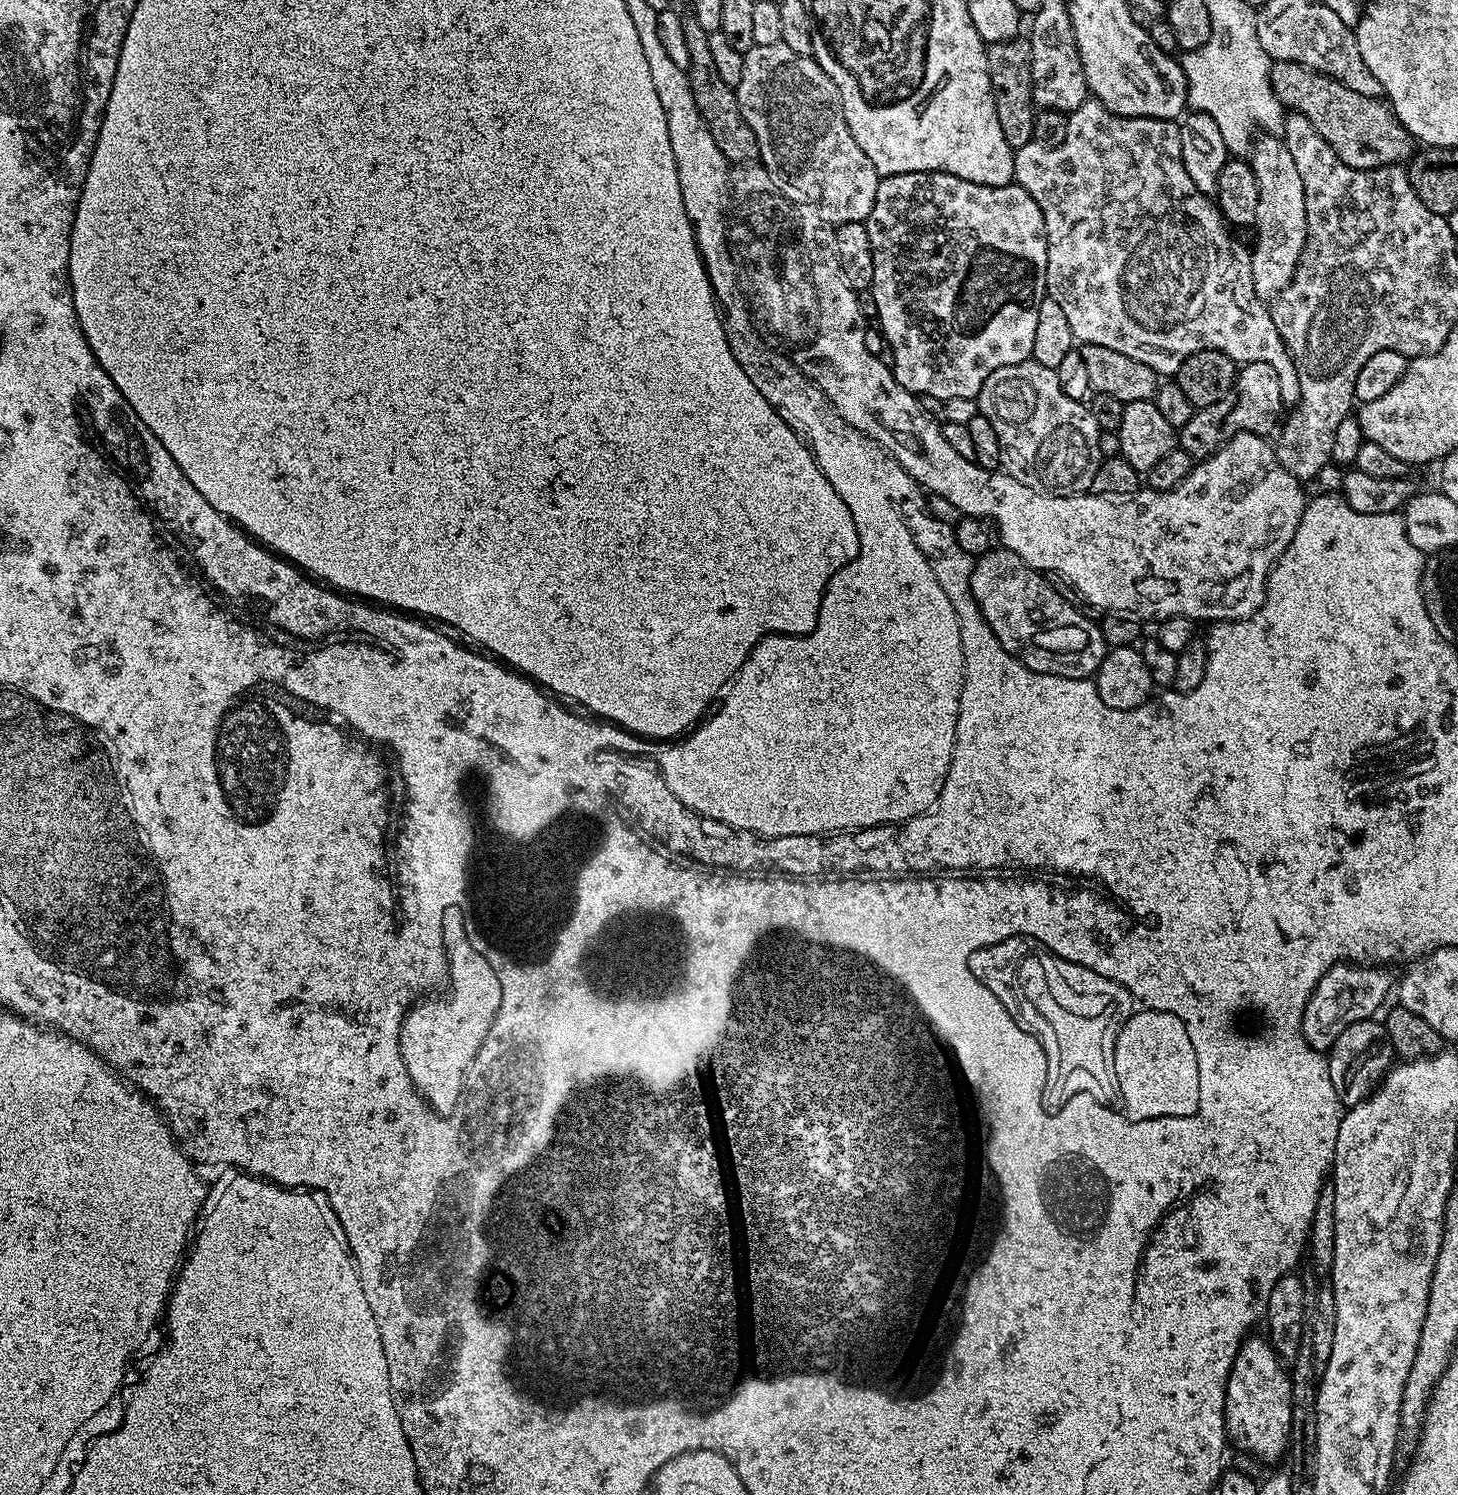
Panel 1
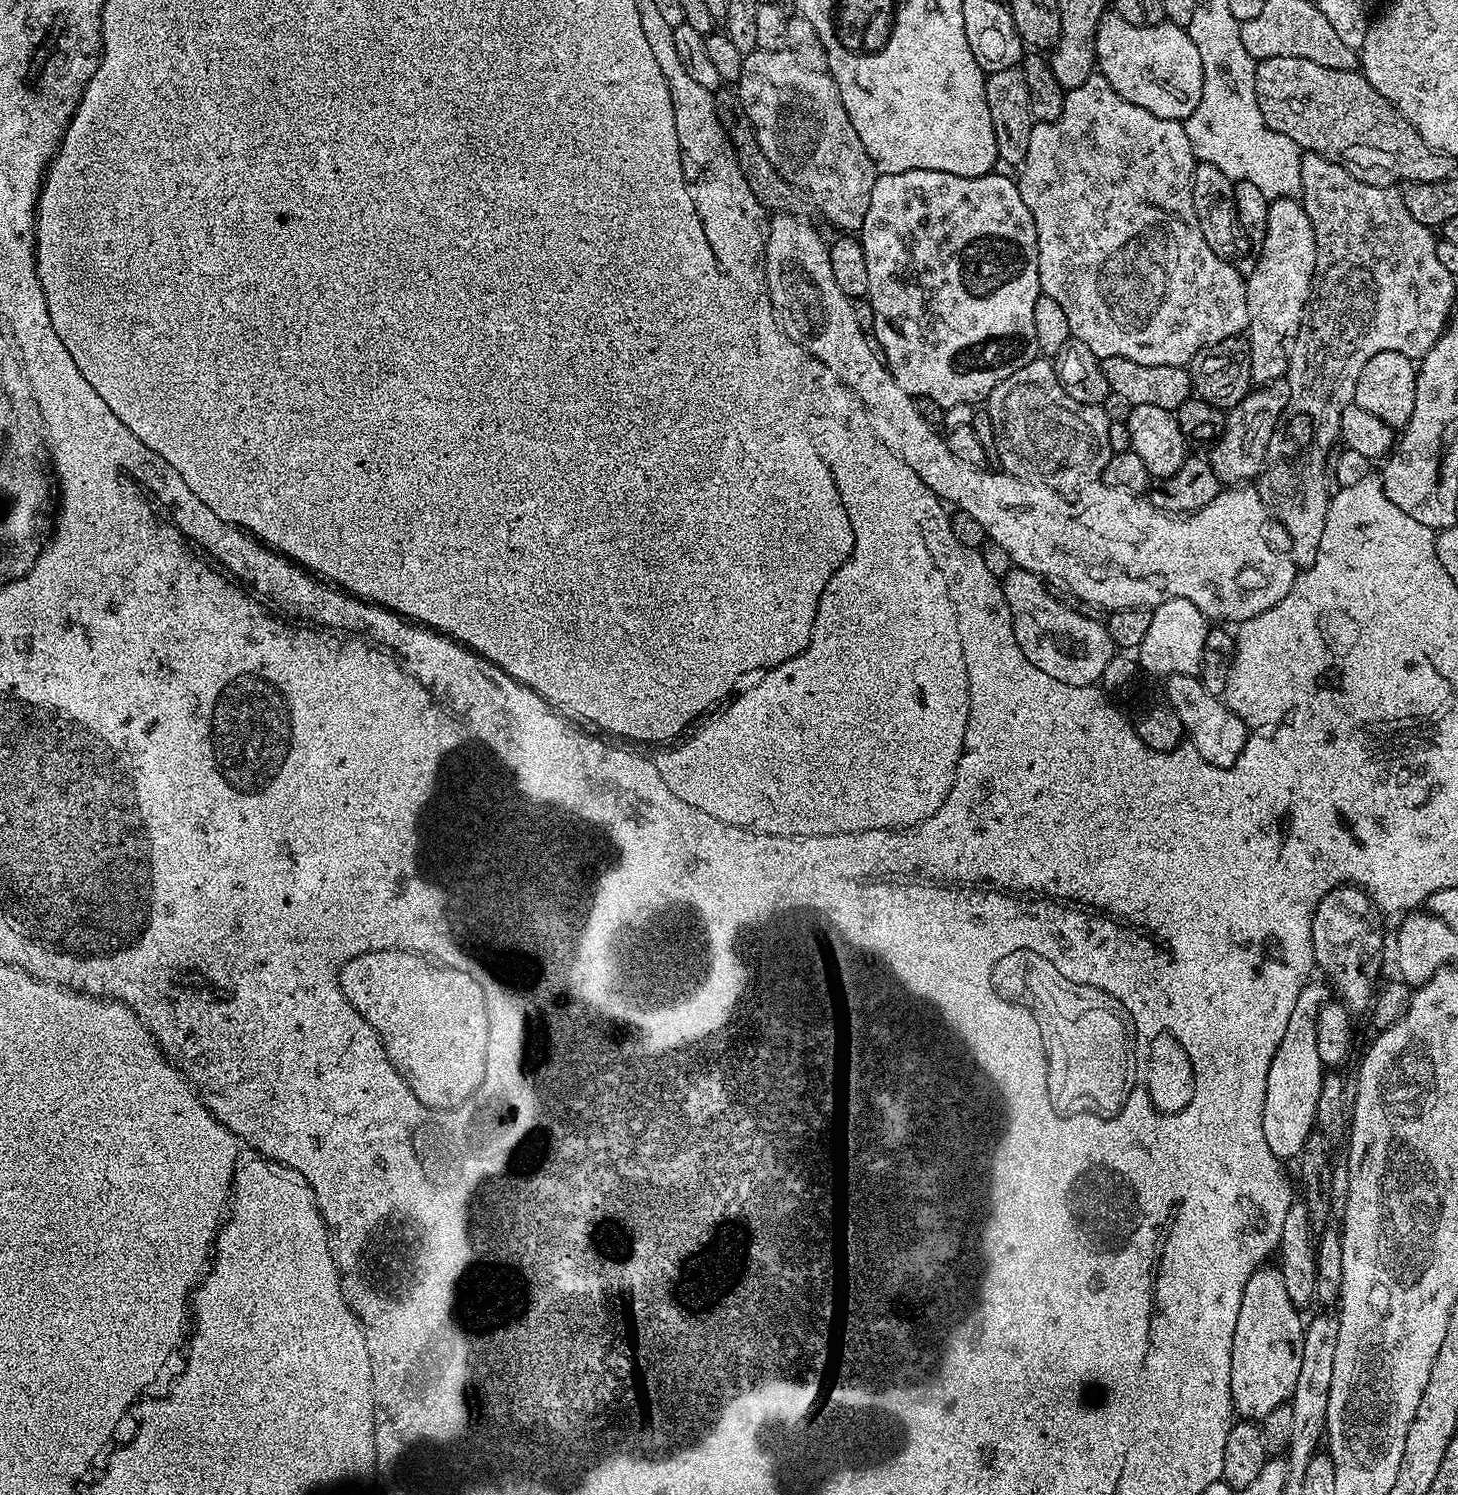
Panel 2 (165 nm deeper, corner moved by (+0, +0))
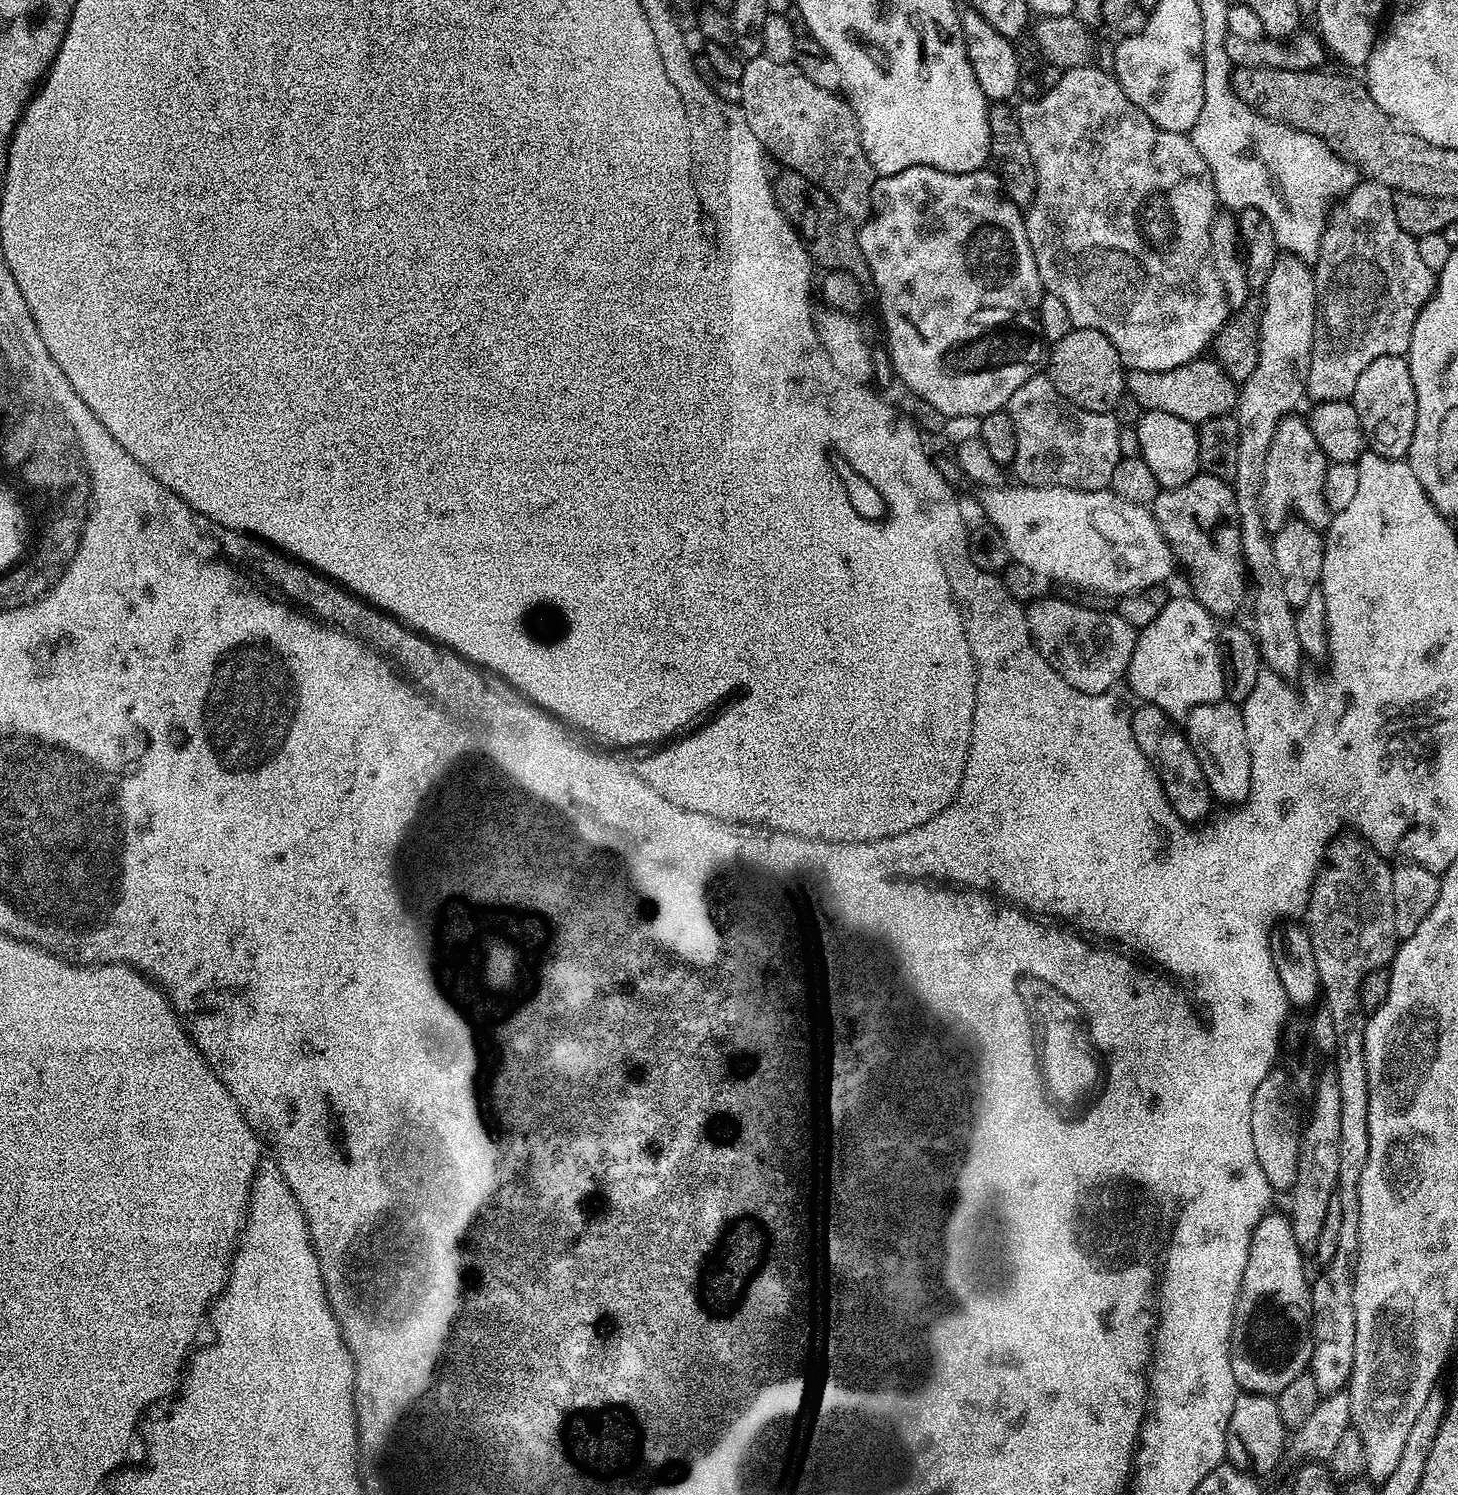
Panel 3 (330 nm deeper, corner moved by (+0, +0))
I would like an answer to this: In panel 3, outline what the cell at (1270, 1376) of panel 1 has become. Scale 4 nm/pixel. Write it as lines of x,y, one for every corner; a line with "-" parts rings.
1269,1211
1268,1215
1263,1216
1252,1235
1250,1254
1248,1255
1246,1270
1244,1271
1242,1286
1240,1287
1240,1297
1236,1303
1236,1317
1232,1323
1232,1369
1234,1370
1237,1389
1243,1390
1245,1393
1257,1392
1260,1396
1273,1398
1276,1398
1280,1392
1285,1390
1290,1382
1304,1374
1312,1362
1312,1293
1310,1291
1310,1276
1304,1273
1305,1257
1300,1251
1298,1242
1294,1242
1294,1230
1292,1229
1291,1219
1285,1213
1283,1216
1282,1213
1276,1211

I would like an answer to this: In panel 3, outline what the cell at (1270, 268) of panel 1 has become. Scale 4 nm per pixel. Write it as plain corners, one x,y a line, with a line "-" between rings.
1287,254
1277,255
1274,270
1270,270
1270,278
1266,278
1262,289
1262,311
1260,313
1260,349
1258,350
1258,366
1254,366
1254,374
1243,381
1238,392
1234,415
1238,422
1238,470
1234,487
1236,505
1240,515
1240,545
1244,555
1244,567
1250,573
1250,604
1252,600
1252,620
1256,623
1254,635
1260,646
1260,659
1272,671
1285,678
1293,678
1300,672
1302,653
1296,629
1296,613
1286,602
1286,590
1282,586
1282,578
1276,569
1276,559
1272,549
1272,536
1266,531
1264,519
1260,513
1260,491
1264,477
1264,459
1274,438
1274,430
1280,425
1280,419
1289,415
1300,399
1305,399
1308,371
1312,361
1312,339
1316,329
1316,281
1314,272
1299,256

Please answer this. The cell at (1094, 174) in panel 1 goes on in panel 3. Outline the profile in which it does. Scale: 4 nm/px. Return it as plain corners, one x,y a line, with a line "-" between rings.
1096,67
1063,69
1054,90
1046,90
1046,94
1025,99
1024,105
1018,108
1022,138
1026,138
1026,146
1030,146
1030,158
1034,158
1038,174
1036,193
1026,212
1034,262
1038,266
1043,291
1054,298
1062,298
1066,310
1070,310
1075,327
1093,328
1106,334
1106,338
1110,338
1118,350
1125,369
1174,370
1197,359
1203,353
1200,351
1215,341
1217,330
1230,315
1226,290
1222,290
1222,282
1218,282
1218,270
1214,270
1214,258
1210,254
1210,230
1218,211
1214,178
1210,174
1210,166
1206,166
1202,154
1198,154
1185,133
1162,130
1153,120
1146,118
1146,114
1142,114
1142,110
1130,102
1130,98
1126,98
1122,86
1111,71
1103,72

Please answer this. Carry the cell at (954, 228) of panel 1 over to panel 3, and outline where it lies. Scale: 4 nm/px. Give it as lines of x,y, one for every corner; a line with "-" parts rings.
914,166
898,174
879,177
872,186
871,213
868,219
859,225
858,235
862,254
872,275
871,287
876,287
876,296
880,299
878,315
883,323
883,335
886,341
888,340
892,364
896,367
901,382
913,392
913,397
930,402
930,406
942,410
946,417
958,414
982,417
1001,411
1014,394
1014,390
1018,390
1022,382
1041,371
1046,360
1046,341
1044,332
1040,329
1038,315
1042,295
1038,266
1034,262
1034,250
1030,246
1025,213
1004,195
1000,187
1000,177
995,171
943,172
930,166

